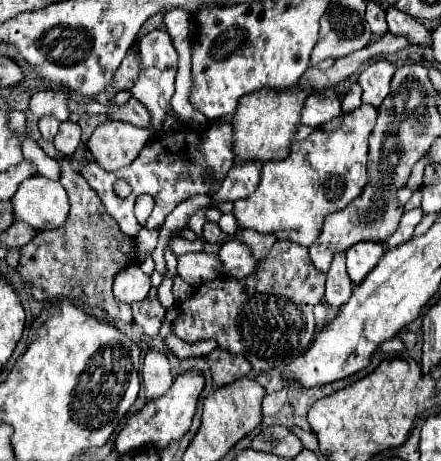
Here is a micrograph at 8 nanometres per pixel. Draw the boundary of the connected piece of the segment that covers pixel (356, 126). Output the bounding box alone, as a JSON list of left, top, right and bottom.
[232,104,376,248]

